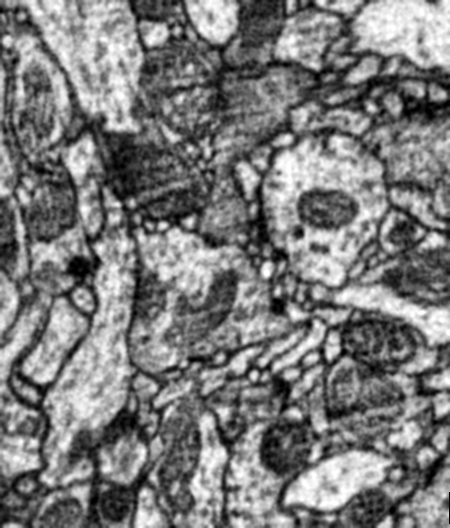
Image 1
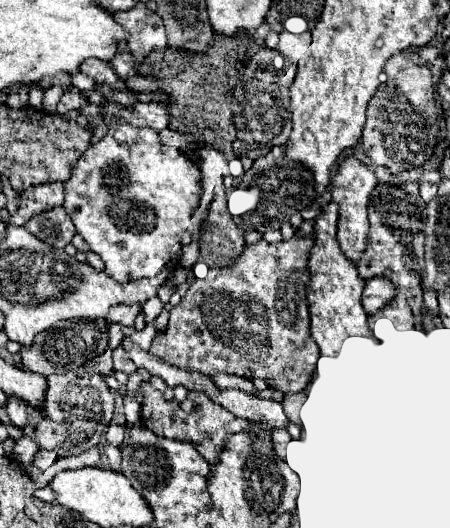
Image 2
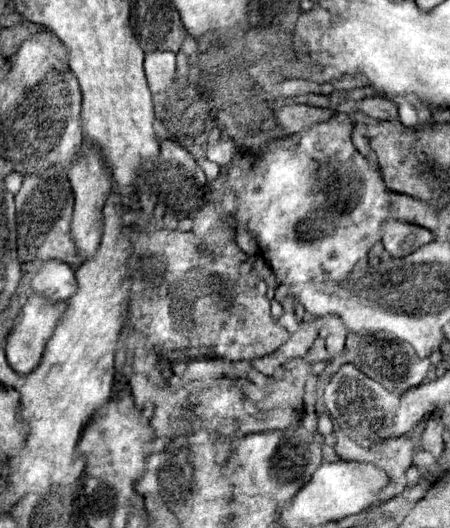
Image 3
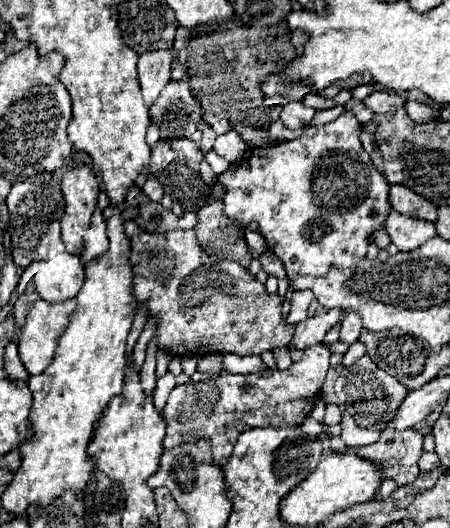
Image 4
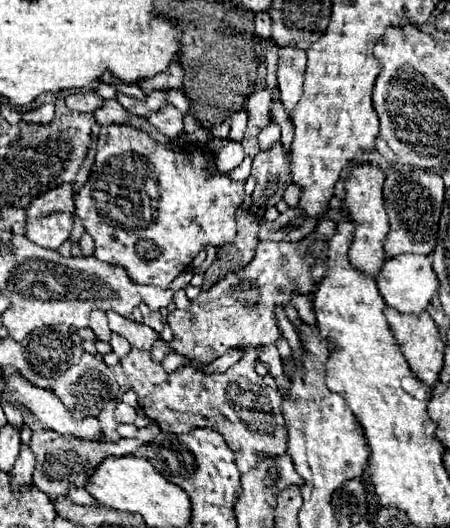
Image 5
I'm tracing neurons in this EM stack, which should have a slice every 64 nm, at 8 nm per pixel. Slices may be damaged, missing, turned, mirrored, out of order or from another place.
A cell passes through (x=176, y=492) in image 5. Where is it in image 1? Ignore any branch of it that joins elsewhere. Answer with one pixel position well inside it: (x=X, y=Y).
(x=328, y=487)

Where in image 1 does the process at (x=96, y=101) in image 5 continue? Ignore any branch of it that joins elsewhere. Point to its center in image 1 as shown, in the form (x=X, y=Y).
(x=393, y=102)

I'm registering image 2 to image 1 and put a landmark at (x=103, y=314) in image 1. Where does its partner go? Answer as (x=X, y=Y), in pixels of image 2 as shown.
(x=349, y=311)

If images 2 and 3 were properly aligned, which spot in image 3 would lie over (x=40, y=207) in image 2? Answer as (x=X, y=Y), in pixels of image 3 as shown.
(x=421, y=219)

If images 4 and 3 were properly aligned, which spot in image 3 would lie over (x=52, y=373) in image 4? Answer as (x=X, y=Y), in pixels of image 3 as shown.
(x=39, y=375)

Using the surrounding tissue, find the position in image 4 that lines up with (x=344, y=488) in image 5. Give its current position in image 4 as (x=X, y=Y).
(x=111, y=486)

